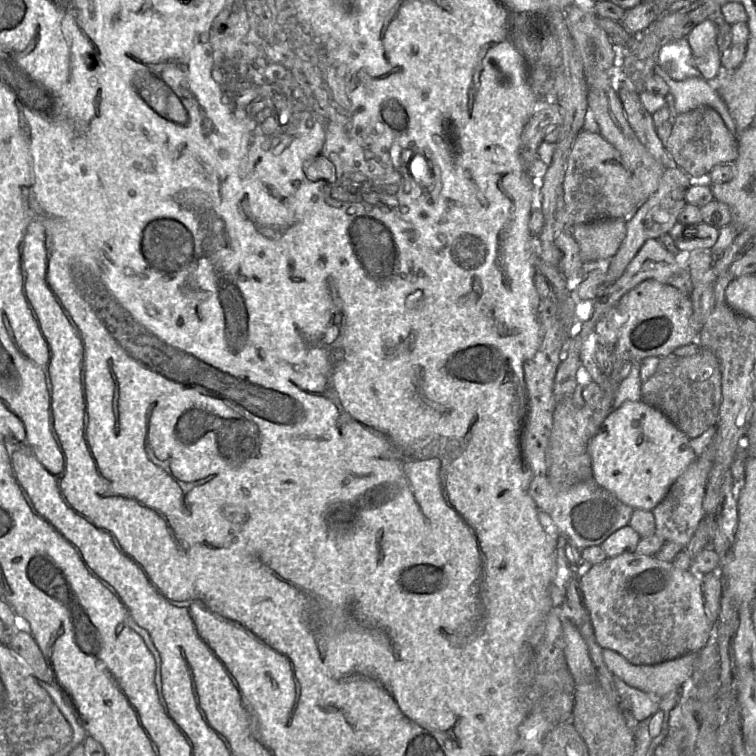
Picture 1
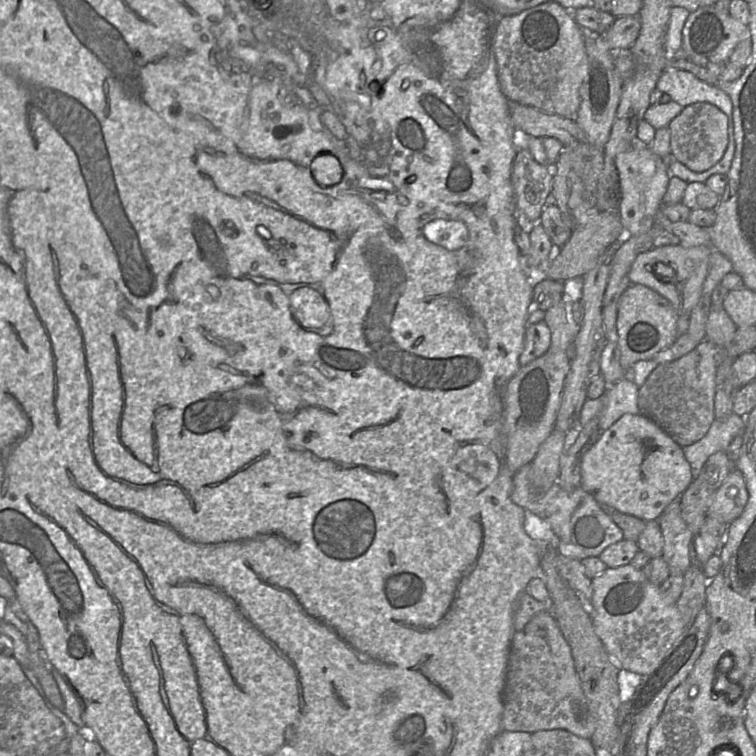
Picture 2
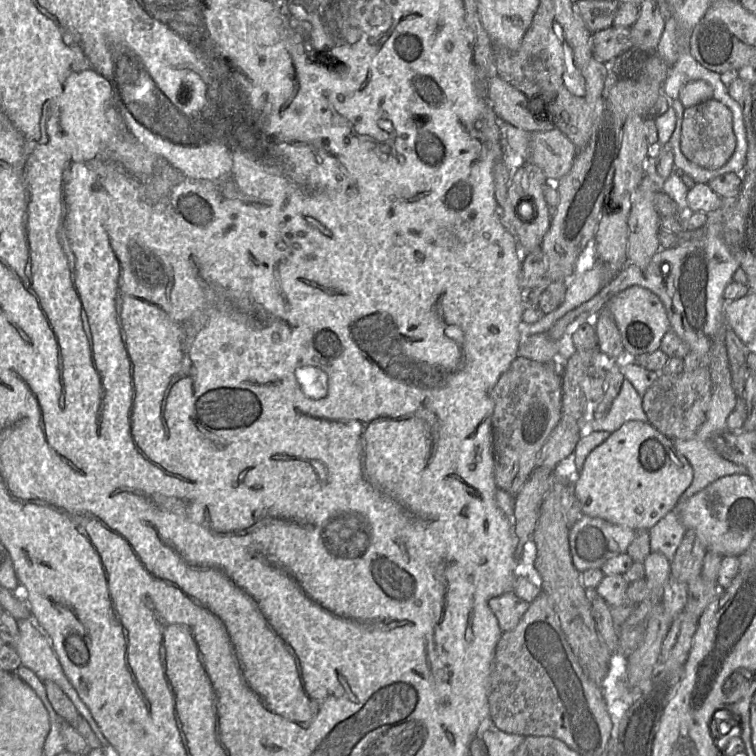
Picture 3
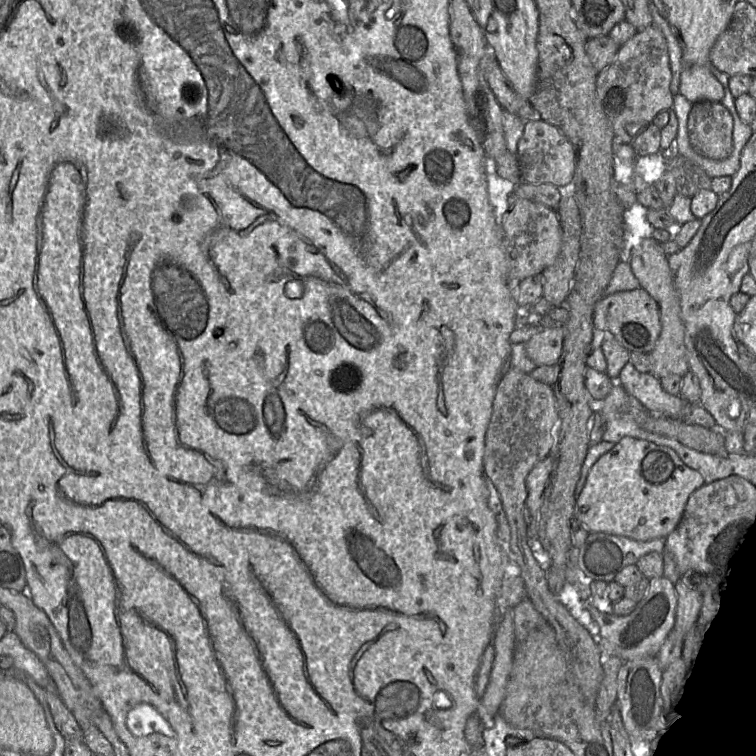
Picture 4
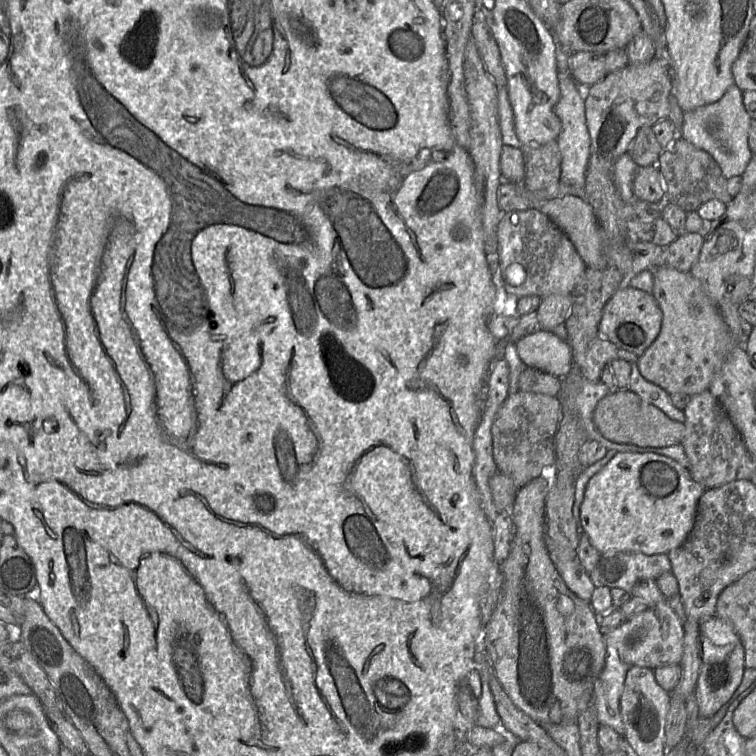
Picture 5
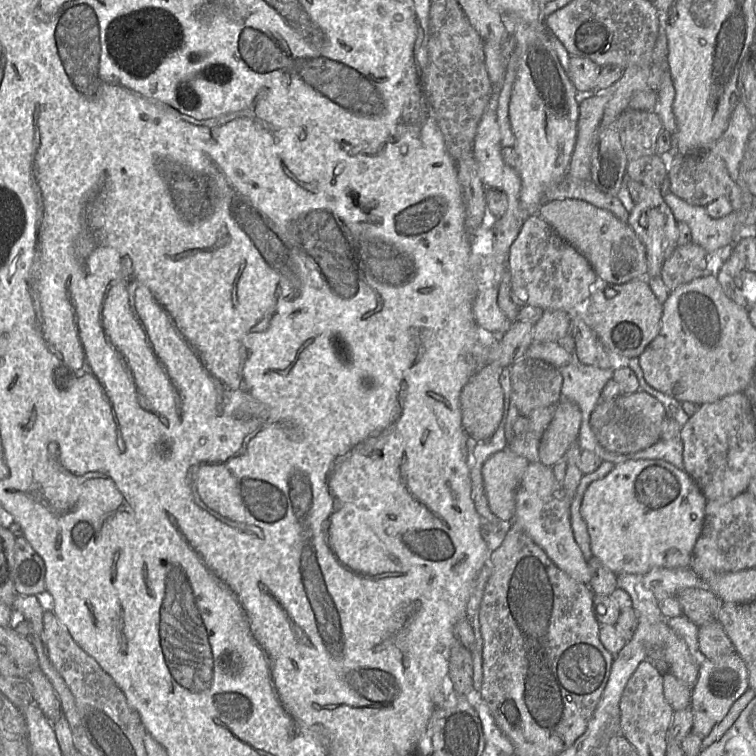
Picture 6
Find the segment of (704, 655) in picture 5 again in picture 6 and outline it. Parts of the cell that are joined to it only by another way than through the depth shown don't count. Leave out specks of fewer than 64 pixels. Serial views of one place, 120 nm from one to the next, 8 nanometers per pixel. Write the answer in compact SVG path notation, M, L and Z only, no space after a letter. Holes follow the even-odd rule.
M738 652L717 660L702 657L698 664L698 678L692 688L691 707L694 717L692 732L701 739L707 737L748 688L748 671Z

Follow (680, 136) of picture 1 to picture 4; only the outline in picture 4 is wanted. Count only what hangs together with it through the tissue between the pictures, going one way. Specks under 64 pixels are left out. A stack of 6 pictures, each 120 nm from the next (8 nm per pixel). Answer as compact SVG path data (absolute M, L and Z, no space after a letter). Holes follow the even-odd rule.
M721 102L693 103L687 122L690 144L700 156L723 160L733 150L733 118Z

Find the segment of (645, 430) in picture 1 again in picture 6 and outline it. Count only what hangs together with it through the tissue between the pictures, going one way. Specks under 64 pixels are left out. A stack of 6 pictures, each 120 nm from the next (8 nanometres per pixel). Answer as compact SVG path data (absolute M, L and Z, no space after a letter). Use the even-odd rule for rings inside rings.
M629 460L615 465L603 479L592 482L584 493L581 504L581 516L587 525L590 536L590 548L614 574L644 574L653 568L689 568L694 546L702 532L707 500L694 480L684 471L663 460Z

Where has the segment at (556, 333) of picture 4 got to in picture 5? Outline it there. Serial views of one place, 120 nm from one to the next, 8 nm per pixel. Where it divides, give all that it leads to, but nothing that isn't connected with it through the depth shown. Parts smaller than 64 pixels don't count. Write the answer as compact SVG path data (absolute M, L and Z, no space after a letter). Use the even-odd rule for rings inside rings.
M539 330L516 343L518 355L527 366L558 378L564 378L572 369L569 344L552 332Z

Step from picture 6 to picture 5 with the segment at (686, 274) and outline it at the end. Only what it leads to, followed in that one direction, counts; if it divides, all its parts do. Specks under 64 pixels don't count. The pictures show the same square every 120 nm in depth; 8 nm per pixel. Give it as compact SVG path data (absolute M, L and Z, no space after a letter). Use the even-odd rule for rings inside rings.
M700 233L679 234L668 246L668 255L664 266L689 273L698 260L705 238Z

